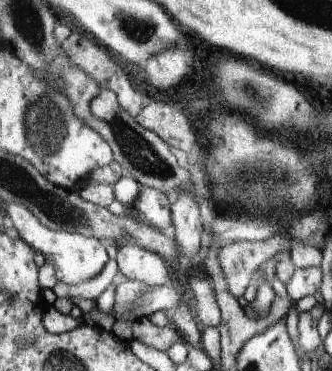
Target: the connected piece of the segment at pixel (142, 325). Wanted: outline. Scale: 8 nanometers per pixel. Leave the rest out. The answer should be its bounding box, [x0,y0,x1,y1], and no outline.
[132,316,184,352]

